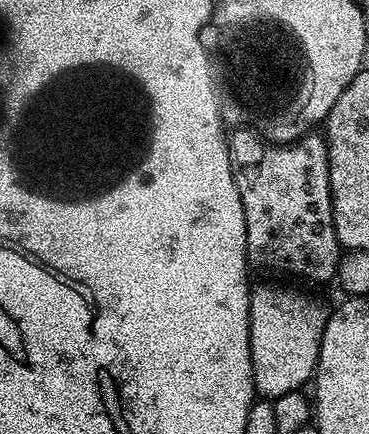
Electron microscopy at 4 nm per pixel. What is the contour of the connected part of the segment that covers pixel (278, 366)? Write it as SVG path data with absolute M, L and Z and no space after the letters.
M255 288L251 294L251 365L255 375L255 390L260 397L274 398L281 394L300 391L304 387L303 383L310 381L315 374L315 368L319 364L319 347L323 331L327 325L328 309L323 309L315 300L310 300L307 296L302 296L299 292L290 292L287 288Z

